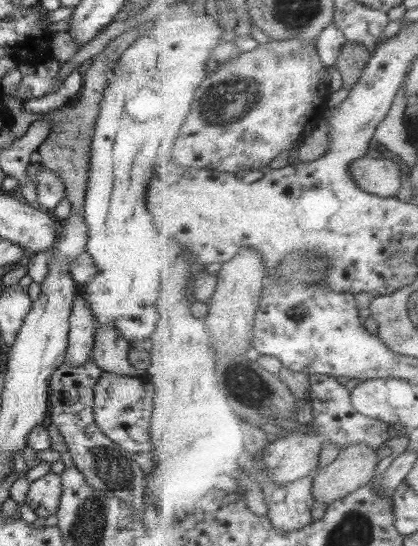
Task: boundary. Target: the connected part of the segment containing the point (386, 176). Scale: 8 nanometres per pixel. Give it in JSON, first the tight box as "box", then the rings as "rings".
{"box":[351,157,402,197],"rings":[[[362,157],[351,166],[352,175],[356,183],[364,190],[381,197],[397,196],[402,188],[402,174],[400,163],[392,159],[378,159]]]}

